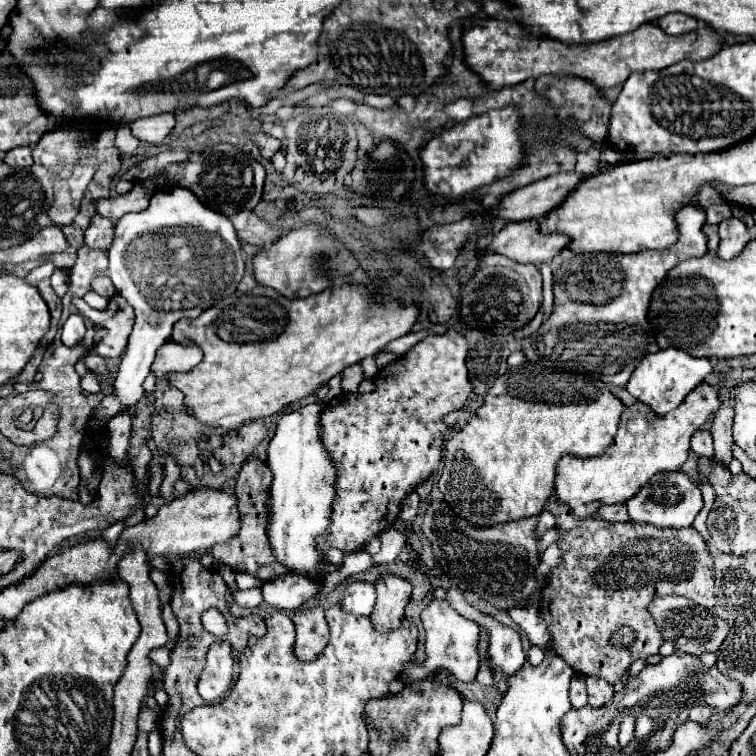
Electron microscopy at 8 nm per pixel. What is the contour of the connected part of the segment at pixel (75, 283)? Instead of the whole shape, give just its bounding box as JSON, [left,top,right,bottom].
[62,247,108,321]

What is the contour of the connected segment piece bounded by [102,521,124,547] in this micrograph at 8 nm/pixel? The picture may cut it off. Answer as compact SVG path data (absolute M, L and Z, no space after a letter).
M124 521L114 523L114 525L110 525L108 529L104 529L104 531L102 531L102 537L108 541L108 545L110 545L110 547L114 547L114 543L116 543L118 535L122 533L122 529L124 529Z

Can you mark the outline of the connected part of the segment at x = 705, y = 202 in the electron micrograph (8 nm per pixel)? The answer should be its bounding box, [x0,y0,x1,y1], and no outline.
[696,184,723,210]

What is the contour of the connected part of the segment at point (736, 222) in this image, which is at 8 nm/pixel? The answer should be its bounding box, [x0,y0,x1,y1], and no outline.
[718,217,750,259]

